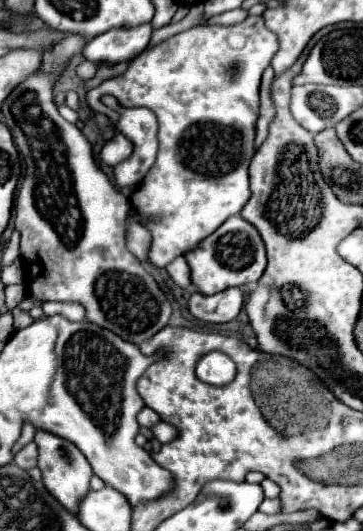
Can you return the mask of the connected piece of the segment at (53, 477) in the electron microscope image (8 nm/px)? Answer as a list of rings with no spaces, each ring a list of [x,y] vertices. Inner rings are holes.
[[[37,431],[35,433],[35,443],[39,447],[39,463],[37,467],[41,469],[43,473],[43,485],[47,487],[47,491],[65,507],[69,509],[73,515],[79,513],[79,503],[81,499],[87,495],[87,491],[91,489],[89,481],[93,477],[93,469],[91,465],[87,463],[85,455],[69,441],[57,437],[57,435],[51,435],[51,433],[45,433],[45,431]]]

